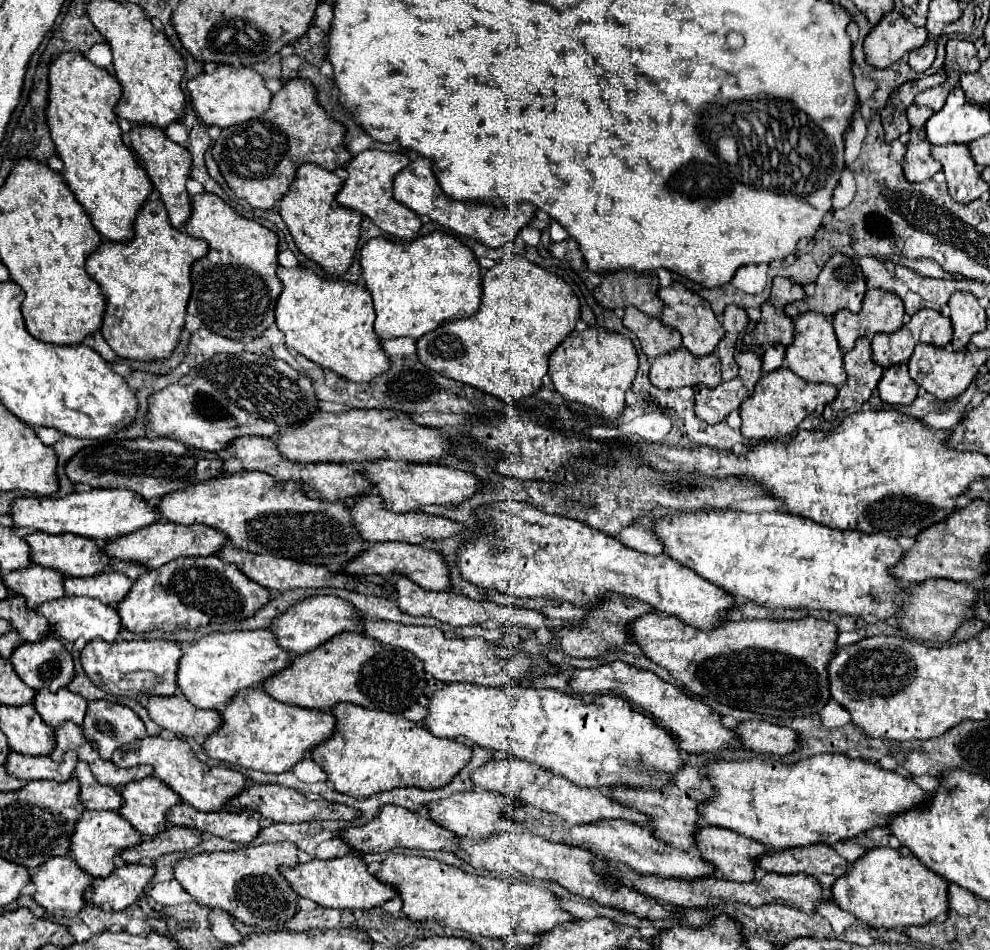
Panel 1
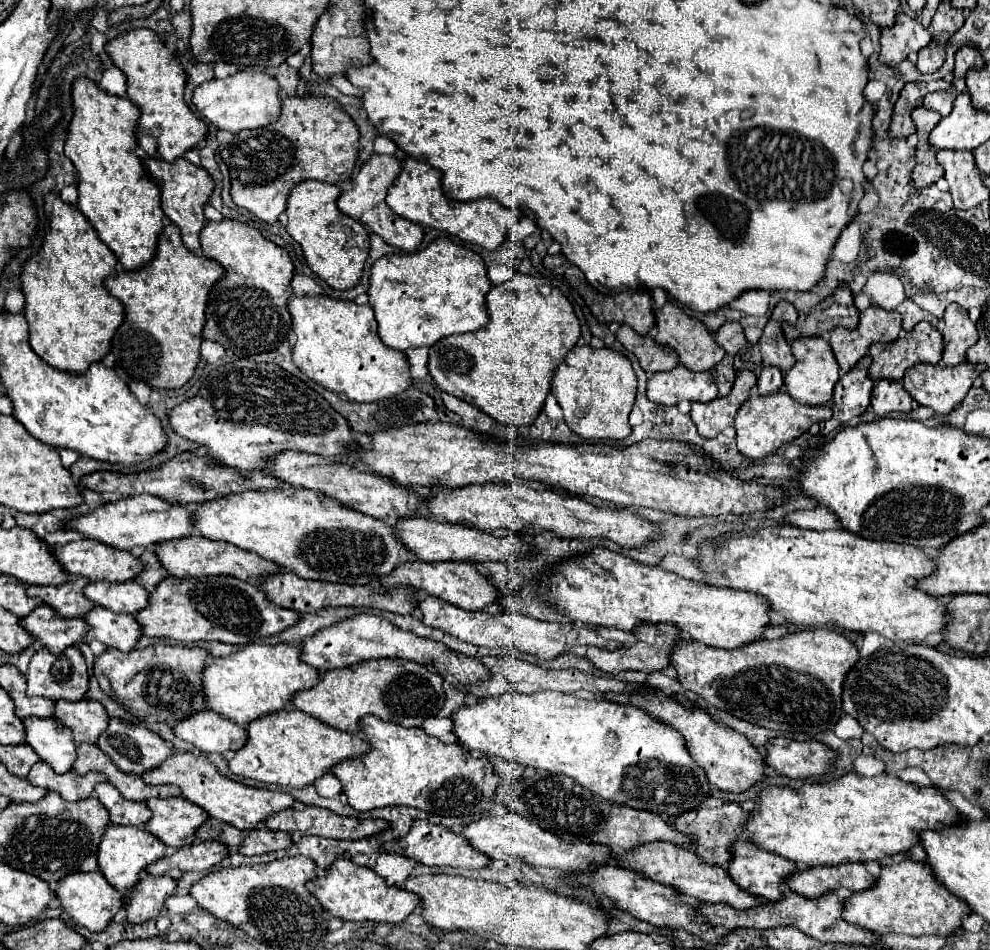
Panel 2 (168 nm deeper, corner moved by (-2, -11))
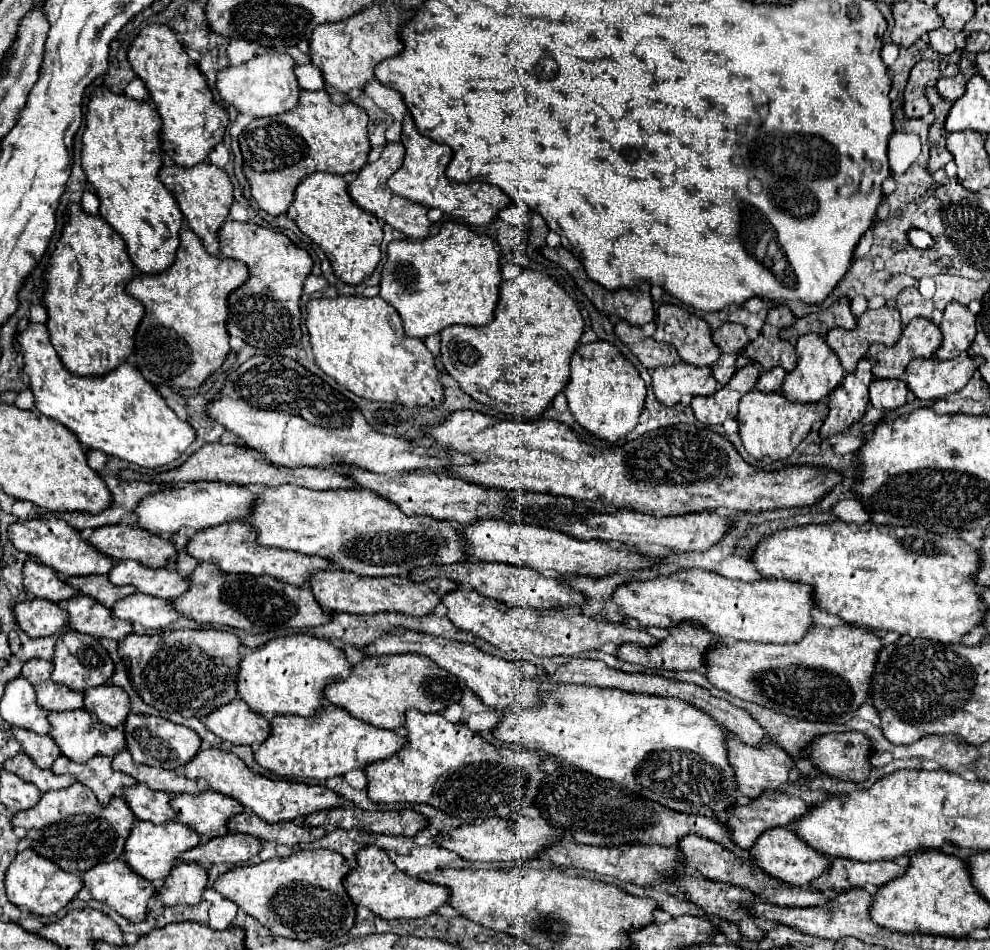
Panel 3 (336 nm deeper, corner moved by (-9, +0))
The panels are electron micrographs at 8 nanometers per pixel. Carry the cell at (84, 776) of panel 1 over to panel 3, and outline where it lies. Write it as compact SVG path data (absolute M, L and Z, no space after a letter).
M136 784L124 790L124 800L140 820L164 824L176 818L176 812L170 806L172 794L164 790L152 790L146 784Z

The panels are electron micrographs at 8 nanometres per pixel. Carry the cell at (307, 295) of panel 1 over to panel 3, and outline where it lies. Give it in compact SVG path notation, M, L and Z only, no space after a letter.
M380 296L310 300L306 328L320 370L356 396L372 402L396 402L404 408L438 408L444 402L432 352L424 346L424 340L404 334L398 312Z

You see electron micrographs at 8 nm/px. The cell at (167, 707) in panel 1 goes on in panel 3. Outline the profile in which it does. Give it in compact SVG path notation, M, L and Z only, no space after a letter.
M234 700L206 718L206 728L212 730L222 740L234 744L262 744L270 736L270 722L248 708L244 700Z

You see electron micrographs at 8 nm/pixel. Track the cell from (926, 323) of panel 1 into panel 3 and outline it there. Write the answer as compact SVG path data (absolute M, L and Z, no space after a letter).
M914 318L908 326L904 326L900 340L896 346L888 348L882 344L874 344L868 348L866 358L874 360L872 374L880 380L892 380L900 378L914 358L932 358L942 342L940 328L926 320L926 318Z

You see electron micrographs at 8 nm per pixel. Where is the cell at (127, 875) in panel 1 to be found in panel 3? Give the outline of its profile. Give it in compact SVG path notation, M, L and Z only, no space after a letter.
M178 864L166 884L158 888L158 900L164 906L198 904L208 886L208 870L200 864Z

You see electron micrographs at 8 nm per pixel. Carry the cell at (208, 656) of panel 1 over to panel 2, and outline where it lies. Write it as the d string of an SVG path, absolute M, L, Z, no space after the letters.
M253 643L227 657L209 661L201 673L201 681L203 697L209 711L215 711L217 715L237 725L247 725L257 717L283 709L293 693L313 687L319 681L319 671L299 661L299 645Z

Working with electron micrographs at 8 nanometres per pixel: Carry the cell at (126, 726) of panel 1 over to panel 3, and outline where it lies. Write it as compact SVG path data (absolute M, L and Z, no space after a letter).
M130 714L124 722L124 732L134 762L146 766L158 766L166 770L176 770L188 764L200 752L200 744L202 744L200 736L194 730L164 720L160 716L148 716L148 714Z

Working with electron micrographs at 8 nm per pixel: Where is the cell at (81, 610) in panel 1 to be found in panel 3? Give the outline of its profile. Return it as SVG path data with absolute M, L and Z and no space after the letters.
M142 592L132 594L122 602L116 602L112 612L116 618L130 620L134 622L136 628L144 630L160 630L180 618L178 612L174 610L172 600L162 600Z

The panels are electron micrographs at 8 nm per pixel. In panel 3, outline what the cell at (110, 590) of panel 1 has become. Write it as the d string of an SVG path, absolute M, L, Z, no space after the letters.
M120 560L108 574L116 586L132 584L138 592L158 598L178 598L190 588L190 580L170 568L148 568L136 560Z

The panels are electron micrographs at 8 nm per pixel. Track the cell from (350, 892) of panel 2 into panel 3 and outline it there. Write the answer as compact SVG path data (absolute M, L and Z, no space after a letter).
M364 846L358 856L358 868L344 880L346 892L354 900L354 904L372 910L376 916L384 920L404 920L404 918L426 918L434 914L440 906L444 906L450 898L450 890L446 886L430 884L420 878L408 876L398 870L390 856L378 846Z

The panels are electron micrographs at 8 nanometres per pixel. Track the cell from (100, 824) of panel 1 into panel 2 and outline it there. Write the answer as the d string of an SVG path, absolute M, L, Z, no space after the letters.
M109 825L101 837L99 849L97 849L97 865L107 883L115 887L117 891L131 889L143 875L145 867L157 859L161 859L167 853L167 847L139 827L121 827L121 825Z

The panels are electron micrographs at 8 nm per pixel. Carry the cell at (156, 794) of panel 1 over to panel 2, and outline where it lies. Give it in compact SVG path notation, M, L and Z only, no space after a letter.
M151 797L145 801L151 809L151 819L145 823L145 831L155 835L171 849L191 845L195 841L197 827L207 819L207 813L183 797Z

